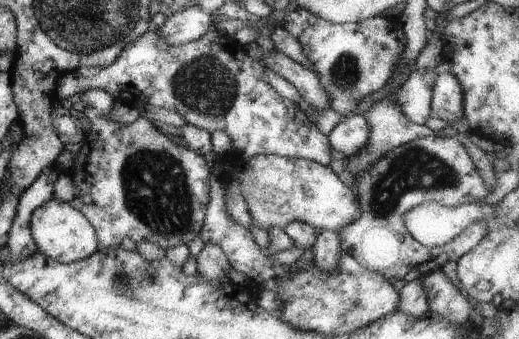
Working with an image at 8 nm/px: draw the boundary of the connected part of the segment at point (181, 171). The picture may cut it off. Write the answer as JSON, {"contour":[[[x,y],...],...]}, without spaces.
{"contour":[[[89,89],[81,94],[80,100],[85,102],[85,109],[83,110],[82,115],[89,118],[91,128],[89,128],[89,130],[85,133],[85,136],[81,141],[81,148],[79,148],[79,151],[73,156],[74,162],[72,167],[66,171],[66,173],[68,173],[69,176],[71,176],[71,178],[75,181],[74,185],[76,188],[75,198],[72,198],[69,204],[75,210],[78,210],[81,214],[83,214],[83,216],[85,216],[85,218],[87,218],[87,220],[91,223],[91,226],[95,228],[96,237],[98,240],[96,252],[117,248],[121,246],[121,242],[123,242],[125,238],[129,238],[129,240],[133,240],[135,243],[139,241],[151,241],[153,244],[159,245],[165,250],[181,244],[189,245],[193,239],[197,238],[200,230],[203,228],[204,218],[206,217],[206,208],[210,199],[210,178],[213,175],[213,172],[210,171],[204,156],[190,150],[188,145],[182,140],[178,140],[170,135],[162,134],[150,120],[147,120],[142,116],[129,124],[114,121],[110,117],[110,112],[113,109],[115,99],[109,94],[109,92],[105,92],[101,89]]]}

